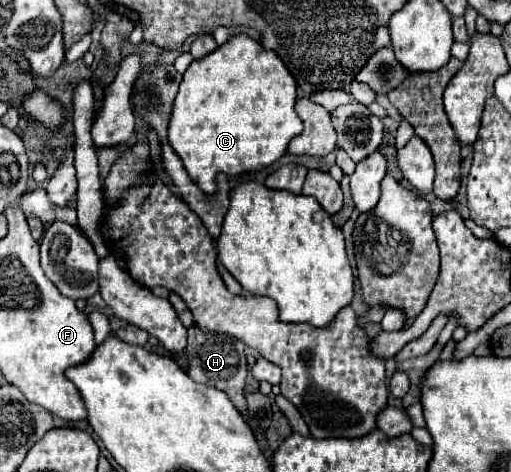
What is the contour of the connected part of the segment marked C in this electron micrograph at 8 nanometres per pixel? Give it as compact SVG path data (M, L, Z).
M240 34L240 36L234 36L228 44L216 48L214 54L208 54L200 60L194 60L190 64L190 68L184 72L184 78L180 82L180 90L176 94L176 100L174 100L174 106L172 106L172 116L170 116L170 124L168 124L168 144L172 146L172 150L178 154L178 158L182 160L186 172L190 174L190 178L208 194L212 196L214 192L218 192L218 186L216 186L216 176L218 174L228 174L228 176L242 176L242 174L248 174L248 172L260 172L264 168L268 168L270 164L274 164L288 148L290 140L294 136L298 136L302 132L302 120L298 118L296 110L294 110L294 104L296 104L296 84L294 84L294 78L290 76L288 68L282 64L282 60L270 52L270 50L264 50L260 46L260 42Z

